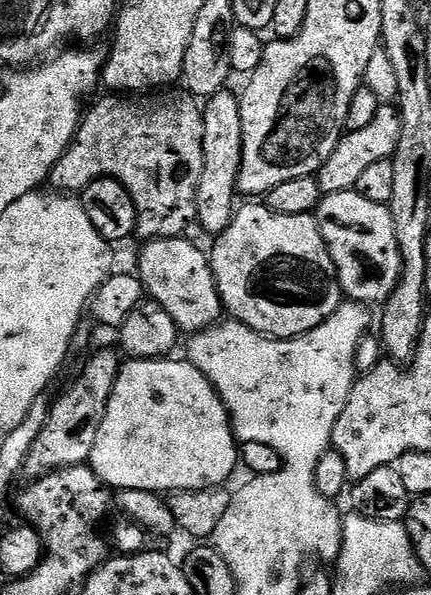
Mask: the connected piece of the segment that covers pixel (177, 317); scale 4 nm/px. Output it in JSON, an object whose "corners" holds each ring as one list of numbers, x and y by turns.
{"corners":[[182,236,146,241,141,250,139,277,145,286,146,295,171,312,171,320,175,320,178,331,196,332,222,321,223,307,213,269,209,267,208,253,187,239]]}

